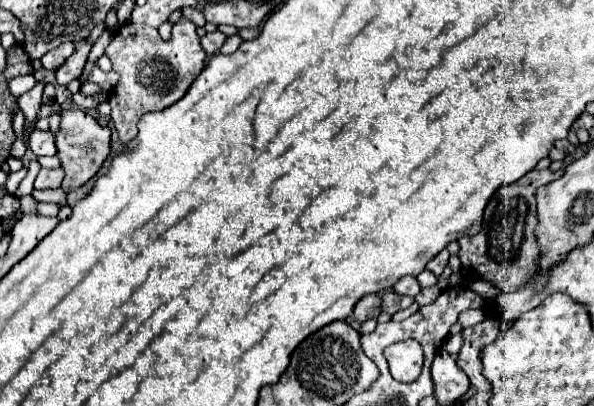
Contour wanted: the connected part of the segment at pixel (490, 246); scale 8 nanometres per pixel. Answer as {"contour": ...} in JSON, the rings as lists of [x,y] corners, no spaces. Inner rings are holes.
{"contour":[[[531,170],[513,184],[501,186],[489,200],[483,216],[483,228],[477,236],[463,236],[459,240],[459,258],[463,274],[469,280],[485,280],[503,290],[519,290],[539,272],[539,242],[535,236],[539,216],[535,190],[563,176],[563,170]]]}

